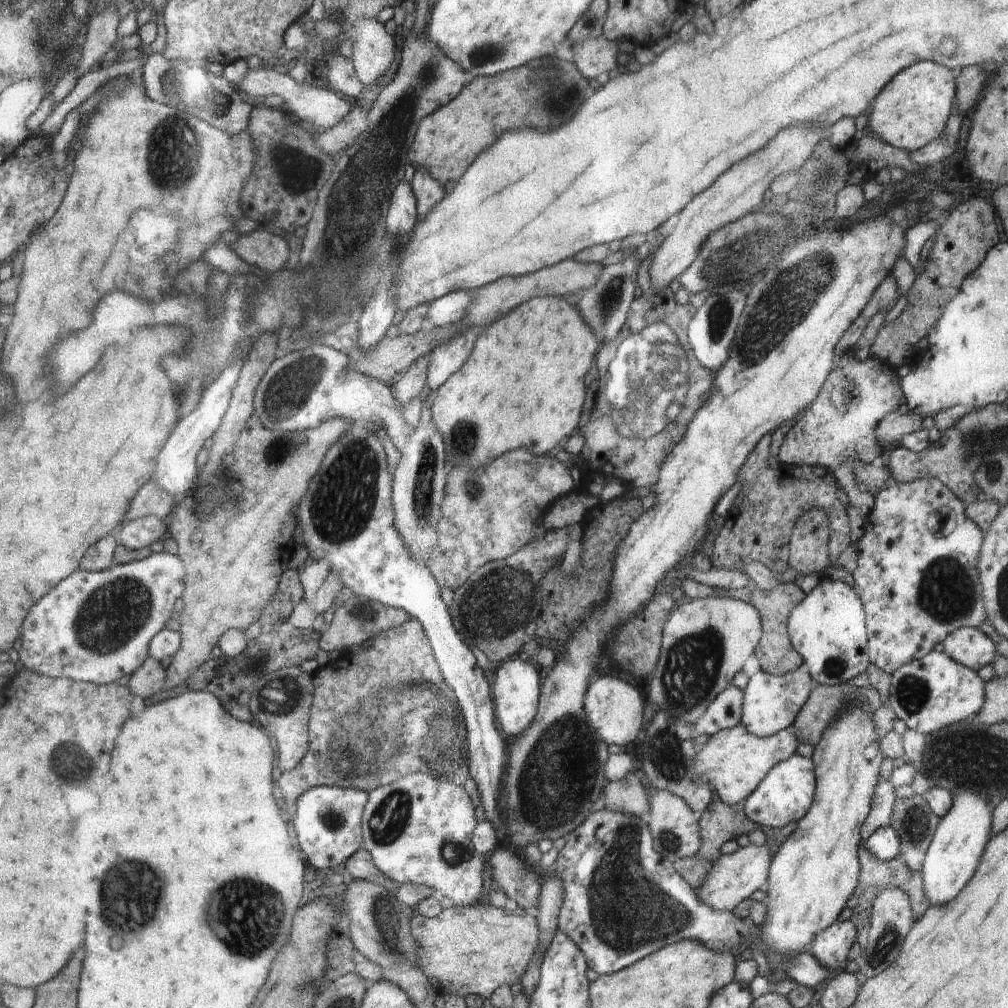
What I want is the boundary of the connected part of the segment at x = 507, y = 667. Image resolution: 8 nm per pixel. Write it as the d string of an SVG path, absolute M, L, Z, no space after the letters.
M512 657L504 661L494 676L494 684L491 685L495 717L508 736L522 734L536 719L538 707L538 694L541 694L538 672L532 666L532 662L523 661L521 658Z

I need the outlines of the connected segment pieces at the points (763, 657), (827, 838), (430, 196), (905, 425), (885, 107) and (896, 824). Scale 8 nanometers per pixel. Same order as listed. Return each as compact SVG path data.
M676 577L674 581L677 582L675 583L677 586L680 582L684 582L680 588L684 590L686 595L694 599L706 598L710 595L718 594L724 597L725 594L729 594L736 599L745 599L746 602L757 609L761 615L761 625L764 629L764 634L761 636L760 643L758 643L757 650L754 651L754 654L761 664L762 671L774 676L780 676L804 667L804 657L797 651L797 649L793 648L793 643L789 639L788 631L788 620L790 614L792 614L793 608L796 607L799 602L802 602L807 595L795 583L780 583L773 591L763 591L756 587L752 587L747 591L743 589L726 591L725 589L711 588L708 585L697 583L691 577L686 579Z
M850 706L845 715L823 730L820 742L815 746L812 760L816 765L817 784L813 806L804 818L796 822L796 830L774 853L772 866L769 868L766 887L768 898L765 901L768 917L765 924L760 926L760 936L767 944L767 952L764 954L772 970L771 976L766 977L768 981L776 978L780 982L787 977L783 970L785 958L808 950L814 938L832 926L860 882L861 828L872 810L883 753L880 741L877 741L873 713L864 707Z
M421 167L415 169L411 185L417 197L417 214L426 218L426 214L444 198L444 186L439 180L430 178L430 173Z
M910 412L902 416L900 414L890 413L886 415L876 428L877 440L889 444L889 451L896 446L901 446L904 436L922 429L923 417Z
M928 60L918 62L894 76L873 100L868 110L868 125L885 143L909 152L918 150L944 132L954 94L956 82L948 67Z
M923 796L897 798L890 826L900 834L900 854L913 871L921 870L939 825L940 817Z

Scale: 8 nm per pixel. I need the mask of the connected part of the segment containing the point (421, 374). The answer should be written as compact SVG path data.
M428 350L423 357L418 357L405 372L390 383L400 408L403 409L412 397L420 394L427 384L431 354L432 350Z

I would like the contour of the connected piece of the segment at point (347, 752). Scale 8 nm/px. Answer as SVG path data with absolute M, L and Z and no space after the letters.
M412 617L410 621L406 621L405 623L402 623L399 627L396 628L390 628L386 631L382 631L378 635L375 635L368 641L364 642L362 645L362 652L358 655L350 656L348 654L348 658L346 658L346 653L344 653L344 656L340 656L340 660L335 660L334 662L328 662L323 667L319 667L318 670L314 671L312 675L314 675L314 692L318 692L318 696L314 696L314 720L310 721L310 734L309 734L309 745L310 745L310 756L304 756L304 758L301 760L300 763L297 764L296 767L293 768L292 771L284 772L282 771L282 776L280 776L280 780L278 780L278 788L282 790L282 797L286 798L287 803L287 810L291 814L293 814L293 804L296 803L296 800L304 794L306 791L310 790L311 788L317 787L317 786L324 786L324 785L330 785L330 786L338 786L340 788L352 788L357 790L366 790L366 792L374 792L374 789L382 788L382 785L392 784L396 780L400 780L402 776L410 776L410 772L423 772L428 773L432 775L433 777L438 777L440 780L444 779L446 781L452 781L454 784L457 784L458 786L464 787L465 784L470 780L471 776L469 773L469 745L468 745L468 732L466 730L465 725L465 716L463 715L462 709L460 708L457 696L455 695L455 692L453 691L453 688L450 688L449 684L446 684L446 681L443 679L443 674L441 673L440 667L438 666L437 660L434 656L433 648L431 647L429 637L426 636L426 633L424 632L424 629L422 628L422 625L420 622L418 622L418 619L416 617Z

